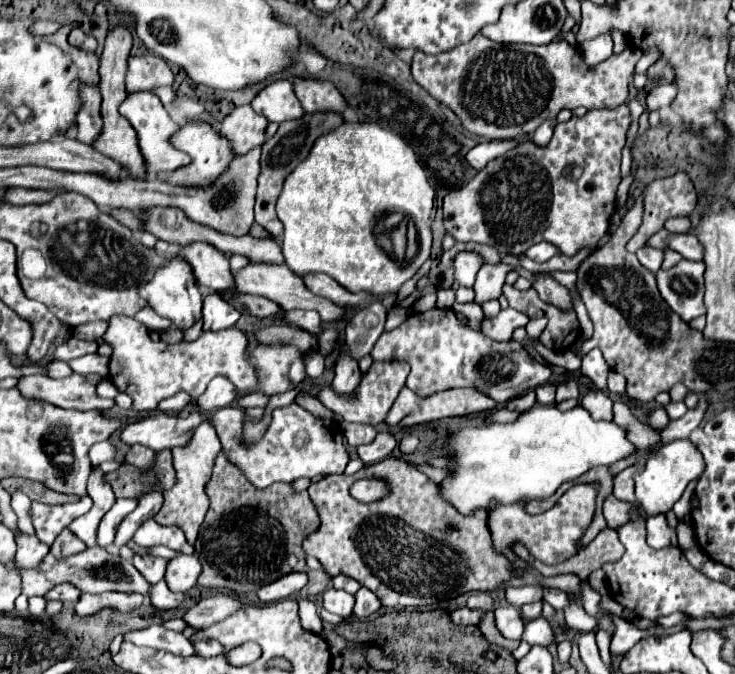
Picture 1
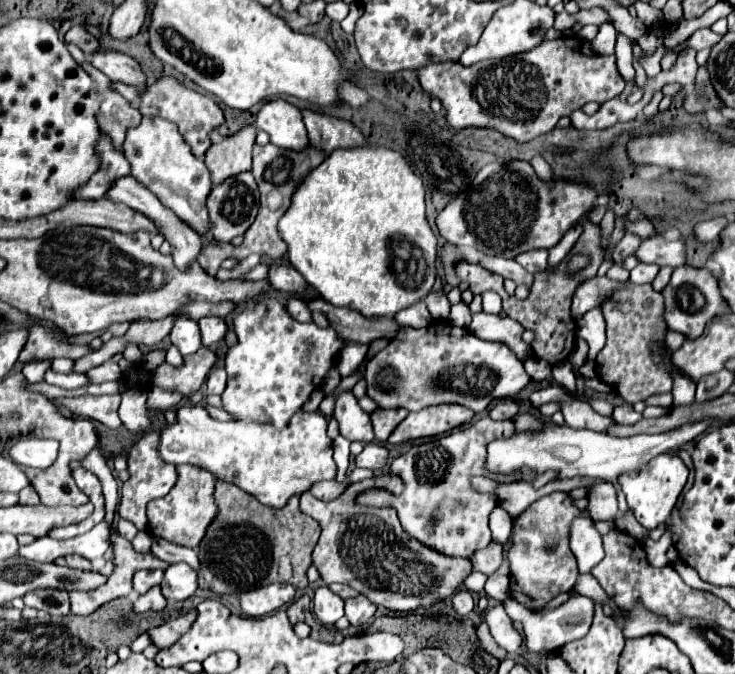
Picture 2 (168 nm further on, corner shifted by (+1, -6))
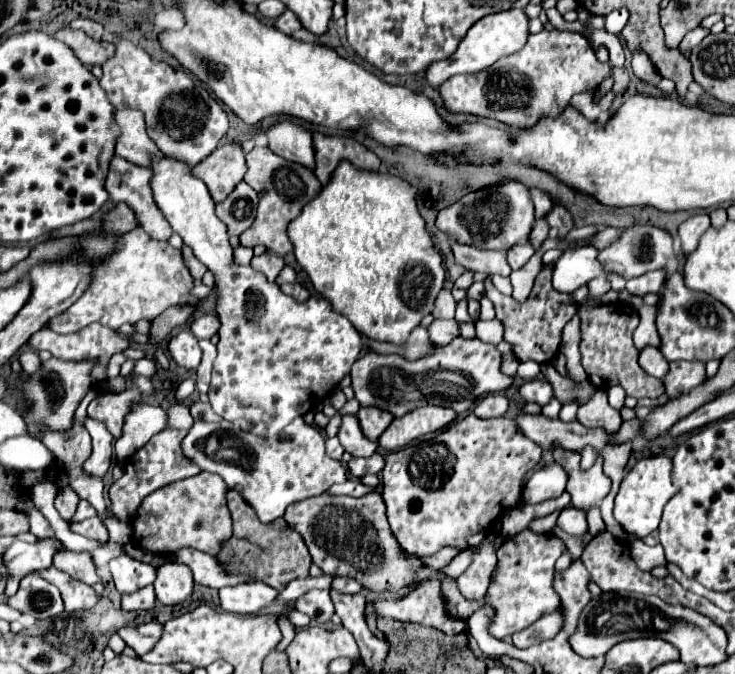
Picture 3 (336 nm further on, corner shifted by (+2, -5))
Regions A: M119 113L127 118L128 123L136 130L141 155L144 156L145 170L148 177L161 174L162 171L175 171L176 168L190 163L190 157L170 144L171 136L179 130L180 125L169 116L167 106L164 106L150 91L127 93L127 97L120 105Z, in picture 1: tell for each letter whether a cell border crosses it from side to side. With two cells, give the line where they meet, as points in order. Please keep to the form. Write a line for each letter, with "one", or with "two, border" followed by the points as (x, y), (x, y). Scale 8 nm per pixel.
A: one

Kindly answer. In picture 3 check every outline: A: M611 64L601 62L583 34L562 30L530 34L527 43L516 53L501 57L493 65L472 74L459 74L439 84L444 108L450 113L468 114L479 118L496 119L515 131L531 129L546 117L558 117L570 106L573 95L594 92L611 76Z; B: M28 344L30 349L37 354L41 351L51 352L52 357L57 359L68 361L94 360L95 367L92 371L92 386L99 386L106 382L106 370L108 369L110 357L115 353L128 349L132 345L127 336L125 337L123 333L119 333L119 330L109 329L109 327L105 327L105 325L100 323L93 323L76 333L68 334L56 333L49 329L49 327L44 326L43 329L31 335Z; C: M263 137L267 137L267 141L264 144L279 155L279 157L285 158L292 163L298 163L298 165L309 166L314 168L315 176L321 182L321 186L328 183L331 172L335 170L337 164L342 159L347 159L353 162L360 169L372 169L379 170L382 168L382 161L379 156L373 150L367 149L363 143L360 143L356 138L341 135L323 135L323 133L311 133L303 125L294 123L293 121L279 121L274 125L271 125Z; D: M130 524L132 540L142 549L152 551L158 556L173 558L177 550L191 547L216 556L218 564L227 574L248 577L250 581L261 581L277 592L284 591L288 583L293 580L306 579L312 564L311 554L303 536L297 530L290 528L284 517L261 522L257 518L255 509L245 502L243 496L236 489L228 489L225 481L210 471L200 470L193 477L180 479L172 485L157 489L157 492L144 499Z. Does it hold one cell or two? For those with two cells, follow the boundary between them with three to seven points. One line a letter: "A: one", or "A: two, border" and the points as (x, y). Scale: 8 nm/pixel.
A: one
B: one
C: two, border (312, 133), (311, 144), (314, 167)
D: two, border (228, 489), (225, 494), (225, 500), (230, 514), (231, 534), (219, 544), (216, 556)

